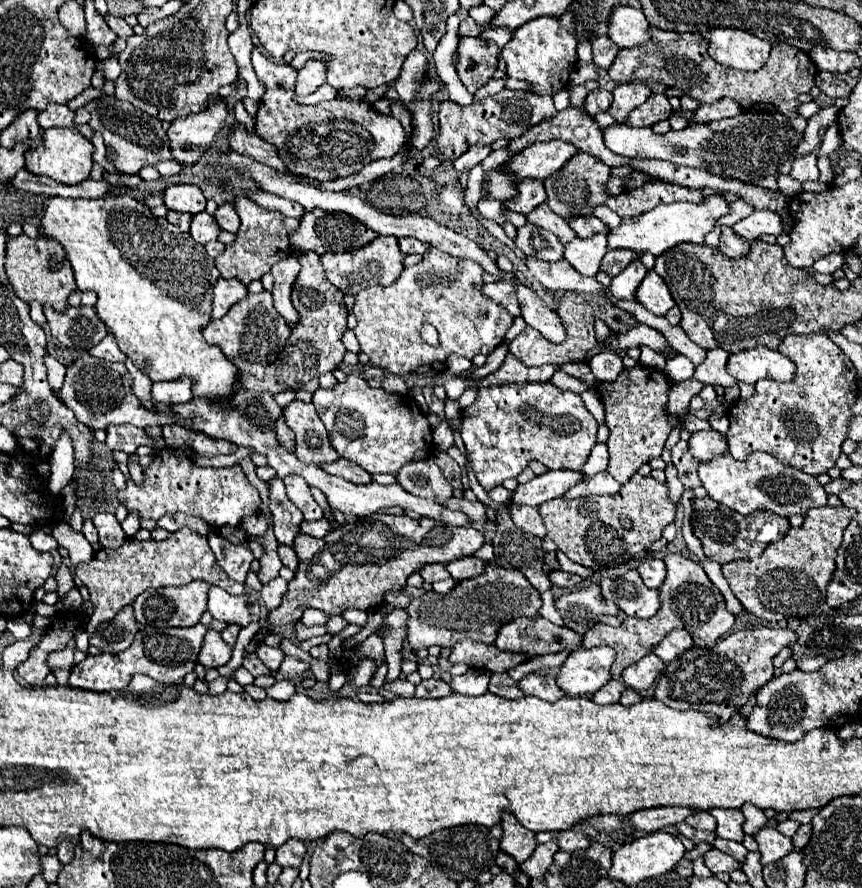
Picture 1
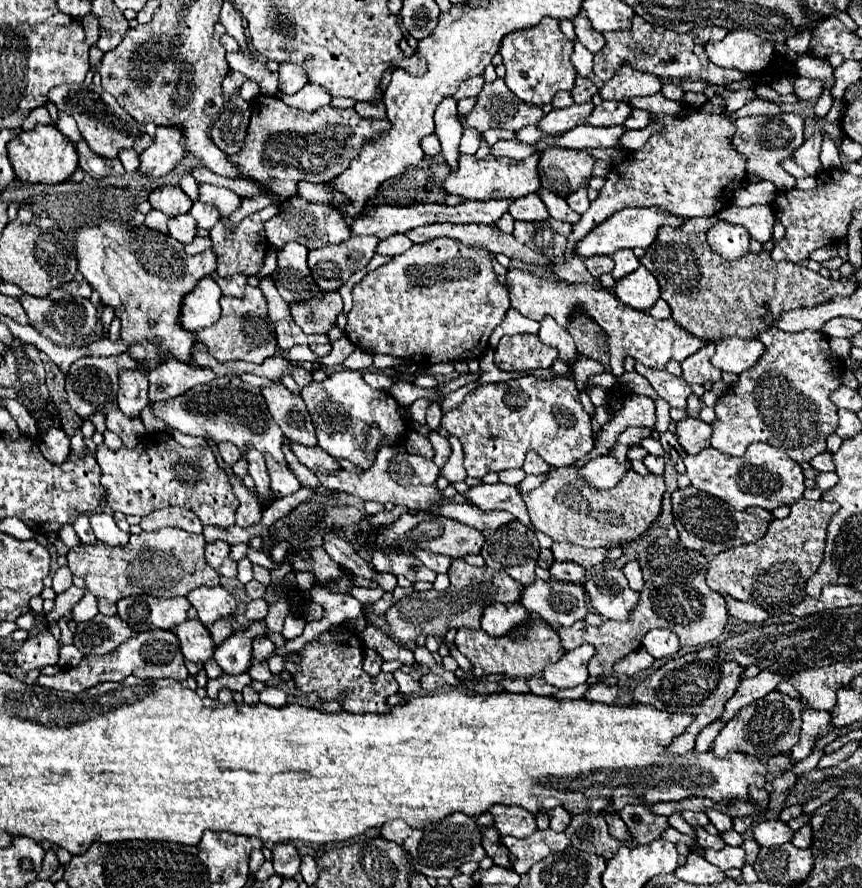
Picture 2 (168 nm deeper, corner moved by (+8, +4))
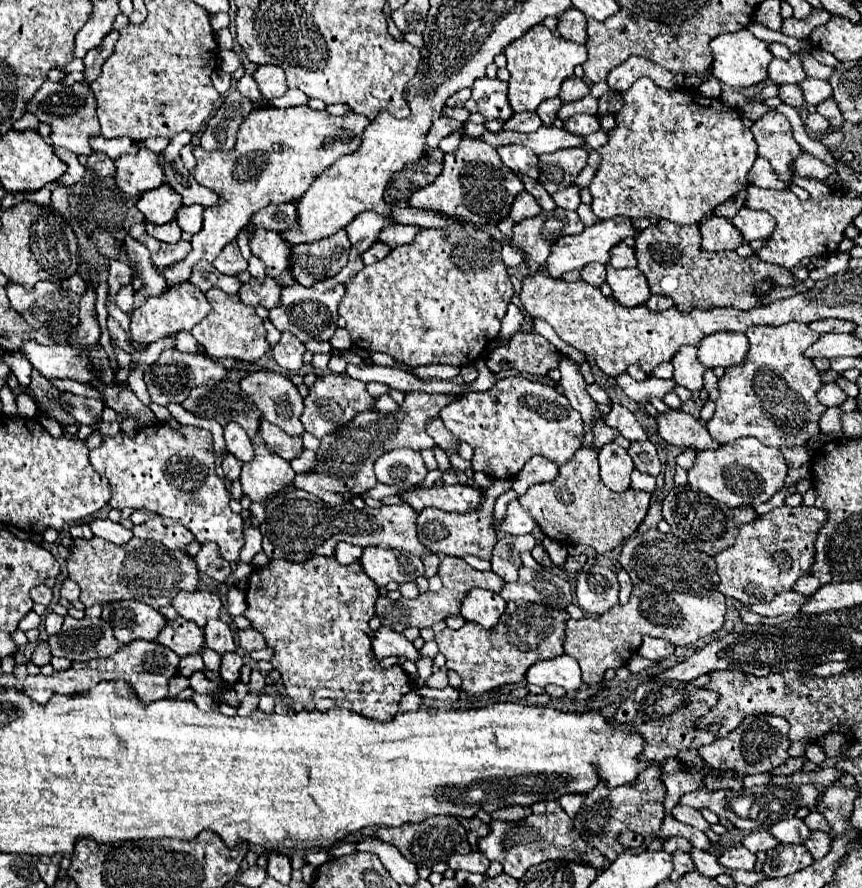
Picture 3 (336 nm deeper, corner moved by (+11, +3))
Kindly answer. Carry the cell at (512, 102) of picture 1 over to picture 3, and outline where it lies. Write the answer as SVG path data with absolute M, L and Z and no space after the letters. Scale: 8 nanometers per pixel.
M483 77L473 83L471 91L473 91L473 95L465 105L471 113L477 111L477 113L485 115L487 121L491 121L491 119L507 121L513 115L513 109L507 101L507 83L505 81Z

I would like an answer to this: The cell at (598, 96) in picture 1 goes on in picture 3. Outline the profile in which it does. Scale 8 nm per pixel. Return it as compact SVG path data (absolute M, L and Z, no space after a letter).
M569 77L569 79L565 79L565 81L561 83L559 99L561 99L563 103L571 103L571 101L577 101L579 97L587 95L587 91L589 91L589 87L585 85L583 79L579 79L579 77Z

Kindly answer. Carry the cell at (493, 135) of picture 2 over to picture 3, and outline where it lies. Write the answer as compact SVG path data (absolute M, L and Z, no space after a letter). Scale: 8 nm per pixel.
M523 111L523 113L515 113L507 123L505 129L507 131L535 131L541 125L541 119L537 113L531 111Z

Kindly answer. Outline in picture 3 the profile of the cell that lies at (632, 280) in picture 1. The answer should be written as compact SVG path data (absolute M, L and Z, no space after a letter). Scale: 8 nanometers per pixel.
M619 243L615 245L611 251L611 265L617 267L617 269L625 269L625 267L637 267L637 259L635 259L635 251L633 247L627 247L625 243Z

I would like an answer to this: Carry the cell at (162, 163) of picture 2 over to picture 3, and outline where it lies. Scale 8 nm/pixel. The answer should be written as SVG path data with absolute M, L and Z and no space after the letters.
M141 147L137 155L121 155L115 159L115 185L125 195L141 195L163 183L163 169L157 153Z

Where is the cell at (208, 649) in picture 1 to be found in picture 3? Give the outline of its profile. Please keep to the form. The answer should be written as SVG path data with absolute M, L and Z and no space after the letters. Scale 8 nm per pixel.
M177 617L173 621L167 621L167 625L159 631L155 641L159 645L169 647L179 657L185 657L191 653L199 653L203 649L205 637L203 637L203 631L195 623L183 617Z

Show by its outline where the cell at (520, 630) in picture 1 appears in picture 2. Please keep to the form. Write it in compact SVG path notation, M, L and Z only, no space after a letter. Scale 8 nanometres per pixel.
M494 604L486 608L482 616L482 630L494 638L502 638L528 620L530 620L530 612L522 608L522 604L512 604L512 606Z

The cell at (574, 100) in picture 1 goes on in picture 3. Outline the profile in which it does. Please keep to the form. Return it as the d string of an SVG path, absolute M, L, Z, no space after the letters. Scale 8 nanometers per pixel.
M559 97L549 99L549 101L543 101L543 105L539 105L537 115L541 117L541 121L543 121L545 127L551 127L551 125L553 125L553 121L557 119L557 111L559 111L559 107L561 107Z

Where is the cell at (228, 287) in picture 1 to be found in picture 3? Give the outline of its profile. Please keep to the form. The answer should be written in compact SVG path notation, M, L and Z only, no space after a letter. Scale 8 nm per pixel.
M181 283L165 289L161 295L147 297L137 309L131 313L131 339L141 345L151 345L153 341L175 333L175 331L191 331L193 325L197 325L211 309L211 303L205 299L201 289L195 289L195 285Z

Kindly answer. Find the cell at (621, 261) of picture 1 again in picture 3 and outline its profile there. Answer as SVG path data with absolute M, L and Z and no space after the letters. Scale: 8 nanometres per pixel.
M589 263L589 265L585 265L581 269L581 279L587 281L587 283L591 283L591 285L595 285L595 287L603 285L605 283L605 265L601 265L601 263Z

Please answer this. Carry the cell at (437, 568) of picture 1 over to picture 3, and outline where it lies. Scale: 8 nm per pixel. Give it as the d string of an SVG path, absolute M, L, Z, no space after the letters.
M367 547L361 557L361 565L365 573L379 585L385 587L391 581L405 583L415 581L423 575L423 563L417 555L397 549L381 549Z

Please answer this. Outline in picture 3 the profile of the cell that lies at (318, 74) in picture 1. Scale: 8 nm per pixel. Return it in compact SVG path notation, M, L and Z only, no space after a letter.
M277 65L257 67L253 77L257 81L257 87L259 87L263 99L267 99L267 101L285 95L285 91L287 91L287 81L283 77L283 71Z

